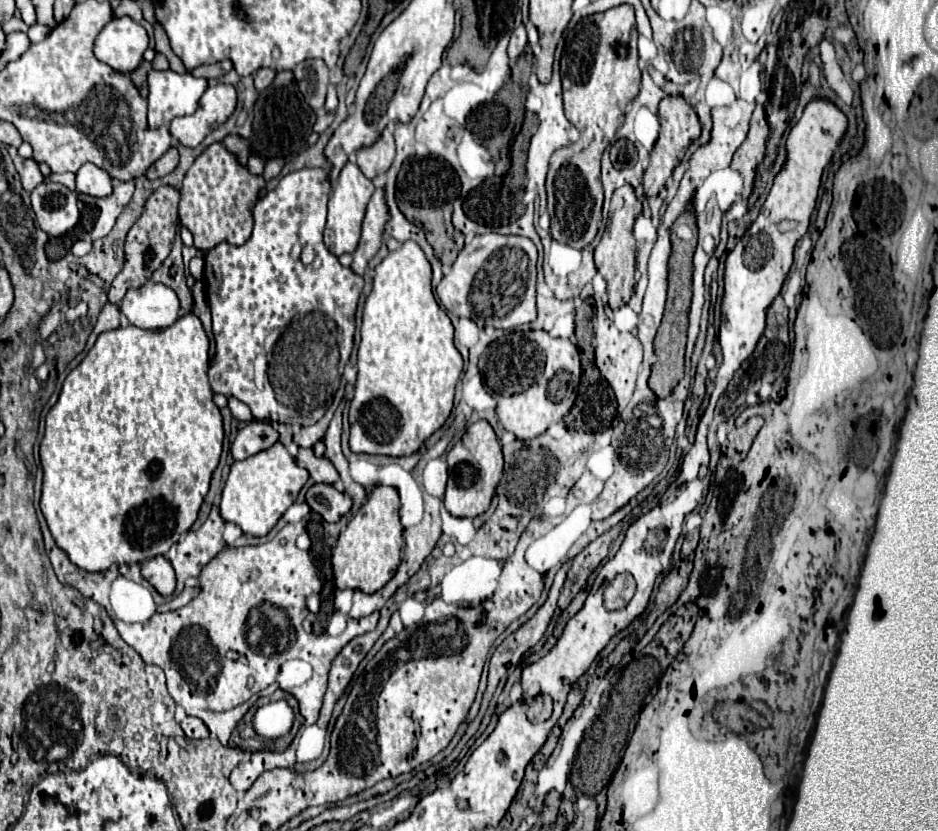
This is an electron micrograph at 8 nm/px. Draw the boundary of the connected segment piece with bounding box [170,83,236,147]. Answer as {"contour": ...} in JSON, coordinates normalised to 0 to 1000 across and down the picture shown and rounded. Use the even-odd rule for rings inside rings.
{"contour":[[[241,100],[222,105],[205,138],[188,141],[181,148],[181,162],[196,177],[209,177],[222,160],[237,150],[252,129],[252,107]]]}

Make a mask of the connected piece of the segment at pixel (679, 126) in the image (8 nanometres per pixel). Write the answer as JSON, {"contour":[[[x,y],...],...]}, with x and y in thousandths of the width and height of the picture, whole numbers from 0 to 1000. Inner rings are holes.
{"contour":[[[723,114],[723,117],[708,117],[701,126],[701,143],[704,143],[704,162],[697,172],[697,179],[693,184],[693,199],[687,206],[687,235],[695,237],[701,235],[704,227],[708,225],[710,215],[716,211],[719,201],[725,196],[729,189],[733,174],[746,165],[746,146],[742,141],[742,134],[733,129],[733,124]]]}

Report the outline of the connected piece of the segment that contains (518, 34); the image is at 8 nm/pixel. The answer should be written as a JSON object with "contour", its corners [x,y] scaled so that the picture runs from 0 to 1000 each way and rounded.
{"contour":[[[557,29],[545,40],[544,54],[542,54],[542,69],[544,69],[544,73],[548,73],[548,71],[559,61],[561,52],[563,52],[563,49],[561,49],[561,35]]]}

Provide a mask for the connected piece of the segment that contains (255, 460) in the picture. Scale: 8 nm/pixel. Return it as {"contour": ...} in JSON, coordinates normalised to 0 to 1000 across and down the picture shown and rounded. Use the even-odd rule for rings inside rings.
{"contour":[[[301,533],[277,543],[260,555],[249,555],[237,588],[235,620],[239,627],[252,629],[264,644],[284,644],[303,615],[316,603],[320,588],[328,579],[328,567],[316,557]]]}

